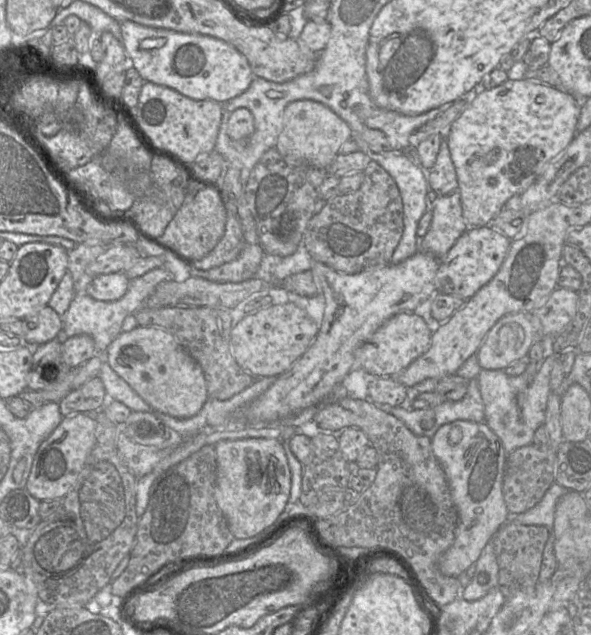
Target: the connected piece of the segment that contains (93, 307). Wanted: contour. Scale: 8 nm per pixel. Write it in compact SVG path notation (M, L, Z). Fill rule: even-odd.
M163 267L153 269L130 280L126 293L114 301L96 300L87 294L75 293L68 310L61 316L62 329L58 334L59 341L62 343L66 338L87 334L93 338L97 352L104 354L109 344L122 332L122 324L126 316L134 314L143 307L156 286L169 279L171 275L167 269Z

